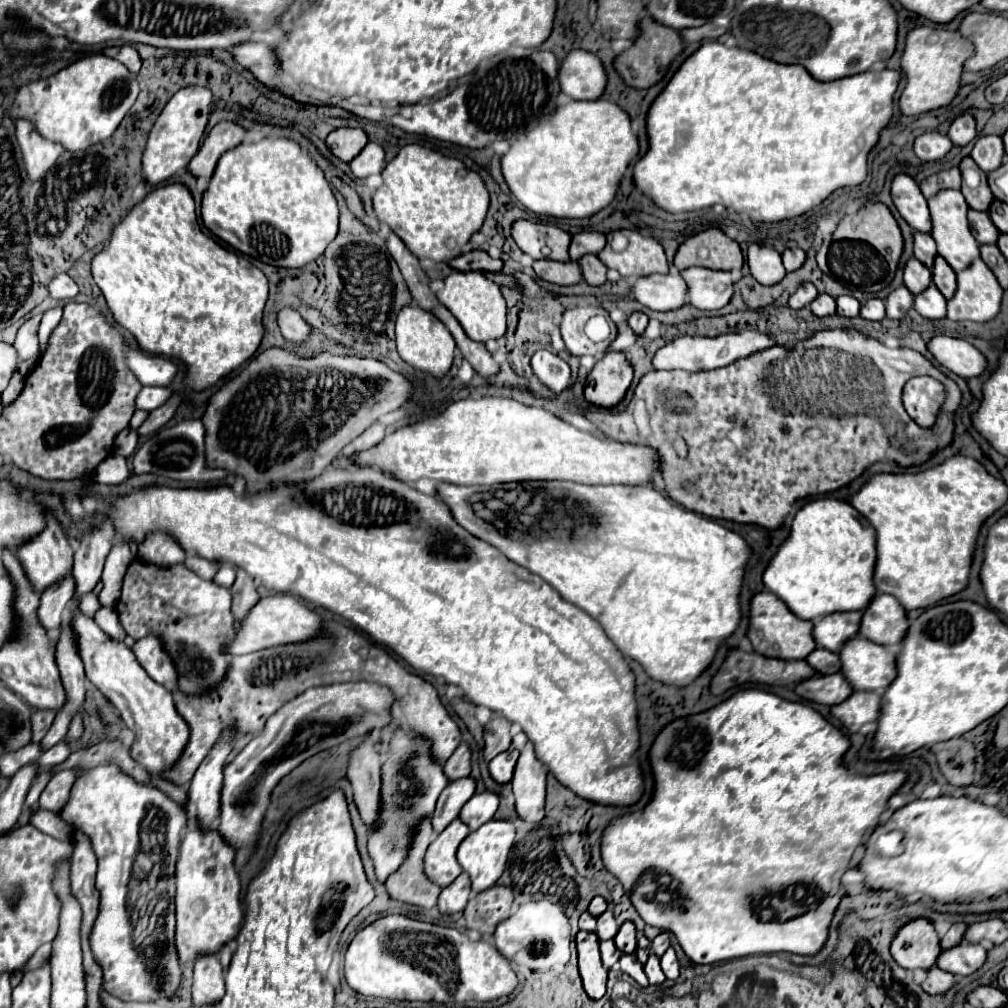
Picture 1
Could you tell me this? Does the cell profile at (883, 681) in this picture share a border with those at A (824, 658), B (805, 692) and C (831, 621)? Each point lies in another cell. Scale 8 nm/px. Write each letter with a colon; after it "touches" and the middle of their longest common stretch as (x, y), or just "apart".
A: touches (840, 661)
B: touches (847, 681)
C: touches (846, 641)

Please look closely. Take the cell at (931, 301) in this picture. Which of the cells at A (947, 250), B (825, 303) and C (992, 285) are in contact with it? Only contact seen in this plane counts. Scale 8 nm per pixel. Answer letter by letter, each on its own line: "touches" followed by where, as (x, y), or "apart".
A: apart
B: apart
C: touches (946, 308)

